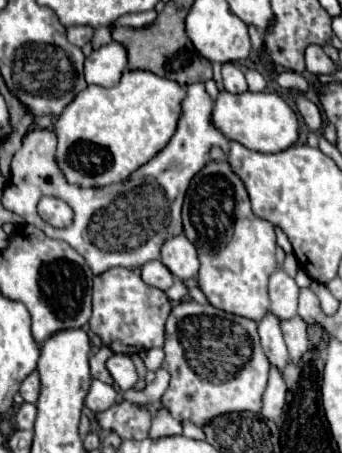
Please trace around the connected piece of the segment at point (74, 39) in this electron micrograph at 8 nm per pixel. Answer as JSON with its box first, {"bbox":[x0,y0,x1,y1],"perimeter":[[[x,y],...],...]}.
{"bbox":[67,26,95,48],"perimeter":[[[69,26],[67,28],[69,42],[75,44],[75,46],[79,46],[79,48],[83,44],[87,44],[93,38],[93,34],[95,34],[95,28],[93,26]]]}

